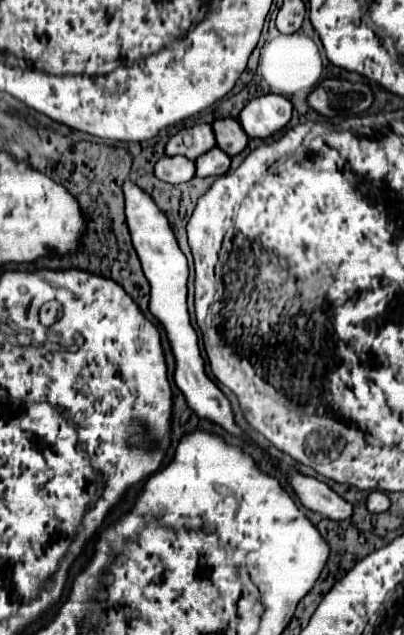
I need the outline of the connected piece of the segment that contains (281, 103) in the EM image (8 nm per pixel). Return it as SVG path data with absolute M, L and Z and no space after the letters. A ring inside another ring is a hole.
M269 93L249 101L239 115L239 123L249 139L267 139L289 123L291 111L289 99Z

